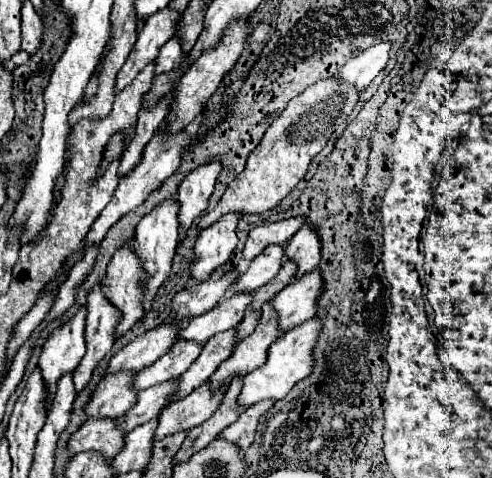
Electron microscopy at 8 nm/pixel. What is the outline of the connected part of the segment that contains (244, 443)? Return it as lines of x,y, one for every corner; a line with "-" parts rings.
259,401
251,407
245,409
245,413
233,423
229,425
219,439
227,439
231,443
237,443
241,449
247,449
253,439
255,439
255,431
257,431
257,425
259,425
259,417
265,415
271,407
273,407
275,401

